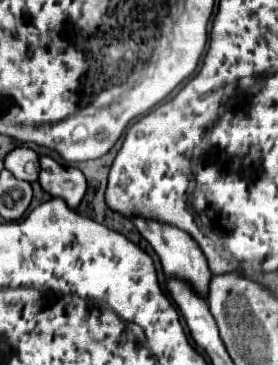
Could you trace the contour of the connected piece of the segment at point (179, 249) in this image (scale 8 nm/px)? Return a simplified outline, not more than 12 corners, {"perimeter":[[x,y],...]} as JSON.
{"perimeter":[[131,219],[159,255],[165,275],[207,295],[211,271],[189,233]]}

